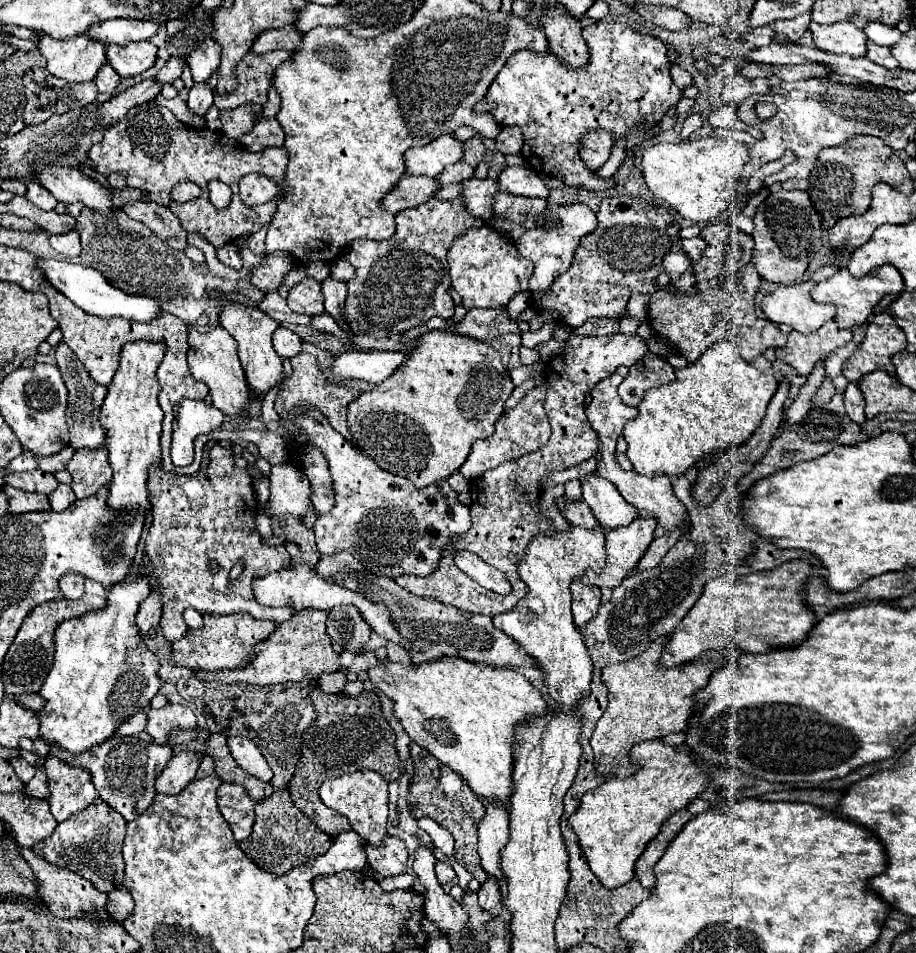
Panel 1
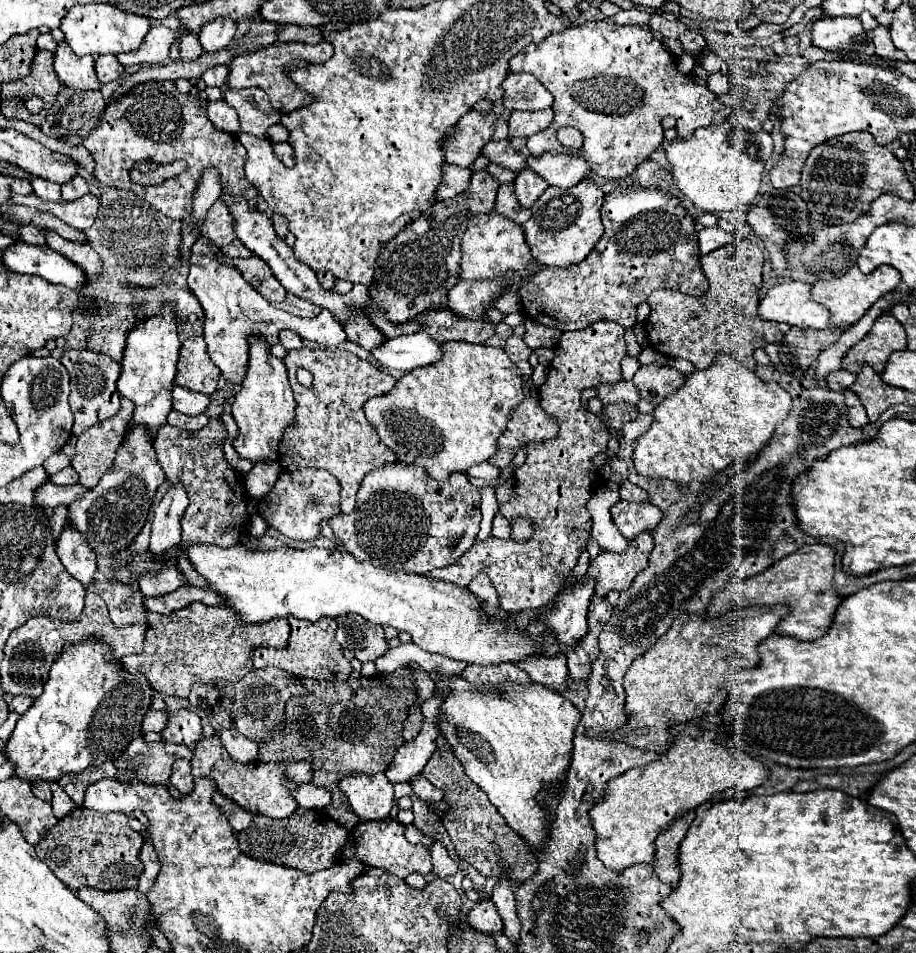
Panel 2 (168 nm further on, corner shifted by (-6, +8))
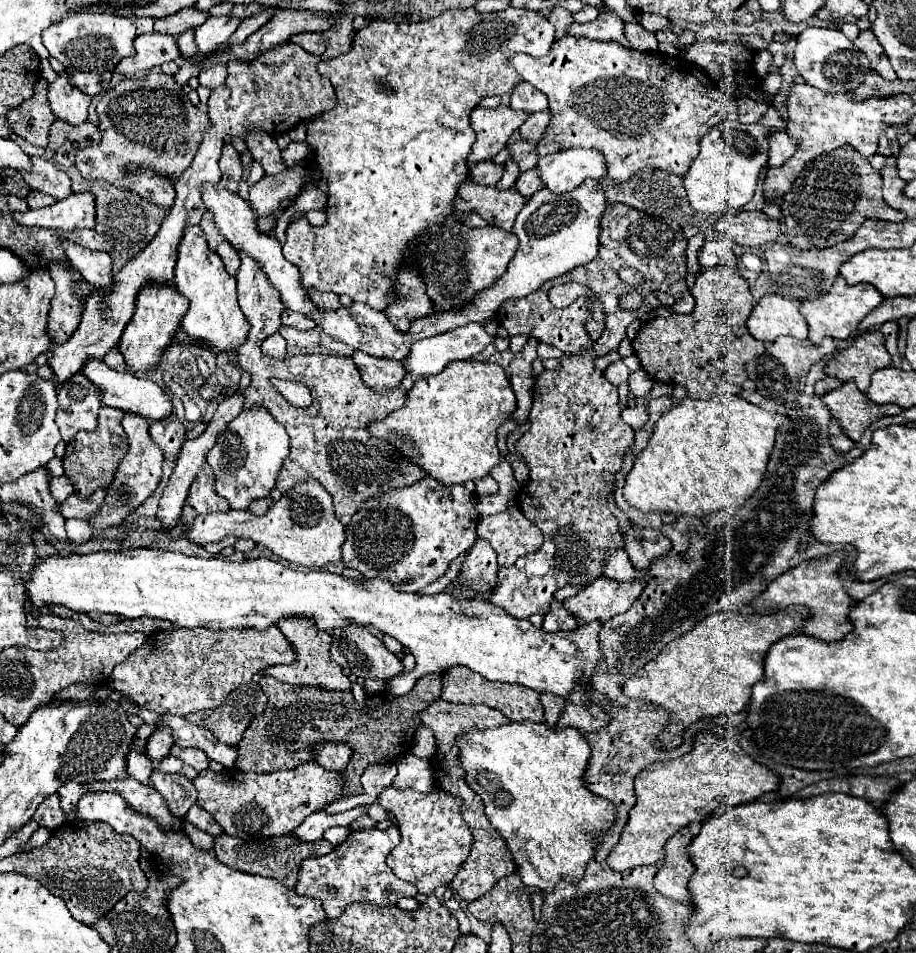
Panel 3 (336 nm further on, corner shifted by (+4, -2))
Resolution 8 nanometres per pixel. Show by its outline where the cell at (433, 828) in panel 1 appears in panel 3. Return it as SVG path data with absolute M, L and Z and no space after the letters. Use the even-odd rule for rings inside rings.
M406 754L396 760L398 774L392 780L392 786L396 788L414 788L418 792L432 790L434 786L434 770L430 762L416 758L414 754Z

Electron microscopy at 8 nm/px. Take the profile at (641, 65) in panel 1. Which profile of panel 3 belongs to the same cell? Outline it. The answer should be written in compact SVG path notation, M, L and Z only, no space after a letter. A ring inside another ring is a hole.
M564 36L552 44L550 54L544 58L514 54L510 62L524 76L526 82L542 90L550 100L550 110L554 116L546 136L538 142L538 154L546 156L548 152L568 150L576 146L596 148L606 156L608 178L612 178L614 182L624 182L646 166L684 176L698 154L700 138L708 130L712 130L712 126L722 122L722 108L726 104L726 96L714 90L714 82L708 78L708 74L678 56L628 50L616 40L598 42L588 38ZM692 106L696 108L696 112L710 118L712 122L692 122Z

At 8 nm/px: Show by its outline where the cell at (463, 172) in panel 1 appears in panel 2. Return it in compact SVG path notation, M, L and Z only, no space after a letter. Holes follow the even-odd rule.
M504 138L486 144L480 156L486 156L492 164L498 164L512 172L520 172L526 158L530 156L530 150L526 148L526 138Z

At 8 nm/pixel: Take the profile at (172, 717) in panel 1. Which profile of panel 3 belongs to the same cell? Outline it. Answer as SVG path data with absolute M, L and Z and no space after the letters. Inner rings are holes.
M178 744L172 746L172 756L180 758L182 762L190 764L192 768L196 768L198 772L202 770L208 770L208 756L202 752L202 750L194 750L194 748L180 748Z

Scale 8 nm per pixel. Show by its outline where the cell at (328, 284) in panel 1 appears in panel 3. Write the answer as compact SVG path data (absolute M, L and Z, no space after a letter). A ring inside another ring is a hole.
M354 352L352 360L356 362L362 380L372 390L384 390L384 388L396 388L404 376L408 374L402 366L402 362L396 360L384 360L384 358L372 358L364 352Z

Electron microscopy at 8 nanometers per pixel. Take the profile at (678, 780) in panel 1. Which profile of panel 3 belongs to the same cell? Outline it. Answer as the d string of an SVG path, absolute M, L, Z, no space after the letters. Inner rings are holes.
M698 736L696 746L686 756L648 764L636 776L636 806L630 810L630 820L620 842L608 856L608 866L612 870L630 870L662 862L664 844L680 828L690 822L704 822L720 810L752 802L766 792L778 790L782 778L774 770L732 748L740 746L734 740L704 740L704 736Z

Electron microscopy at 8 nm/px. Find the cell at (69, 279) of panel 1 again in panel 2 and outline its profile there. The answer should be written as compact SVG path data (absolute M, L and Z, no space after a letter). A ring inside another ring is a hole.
M16 242L2 254L2 262L20 274L36 274L44 280L66 286L74 292L80 292L88 286L86 272L78 268L74 262L64 258L62 254L54 252L48 246L32 246L24 242Z

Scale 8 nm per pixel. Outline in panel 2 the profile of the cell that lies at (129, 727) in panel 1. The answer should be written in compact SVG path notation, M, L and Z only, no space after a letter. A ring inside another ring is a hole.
M148 710L146 718L142 720L142 732L162 732L162 728L166 726L168 714L166 712L156 712L156 710Z

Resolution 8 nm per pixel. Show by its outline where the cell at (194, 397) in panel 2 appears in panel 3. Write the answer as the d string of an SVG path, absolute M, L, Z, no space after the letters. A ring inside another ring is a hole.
M90 358L90 360L84 362L82 374L90 382L94 382L94 386L100 390L100 398L102 398L104 406L120 408L124 412L134 412L134 414L140 414L140 416L150 418L150 420L162 420L162 418L168 418L174 412L170 396L158 384L154 384L152 380L136 378L132 374L120 374L114 368L106 366L102 360L96 360L96 358Z

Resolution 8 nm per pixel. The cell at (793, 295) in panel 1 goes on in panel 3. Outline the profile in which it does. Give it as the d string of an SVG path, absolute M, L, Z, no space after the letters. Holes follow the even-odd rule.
M776 294L762 296L746 320L748 332L762 342L774 342L778 336L794 336L804 340L808 324L800 314L800 300L786 300Z

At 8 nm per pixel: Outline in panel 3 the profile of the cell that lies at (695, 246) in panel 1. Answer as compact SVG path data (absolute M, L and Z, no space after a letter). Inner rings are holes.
M706 240L700 250L700 266L736 266L736 254L732 252L732 244L726 240Z

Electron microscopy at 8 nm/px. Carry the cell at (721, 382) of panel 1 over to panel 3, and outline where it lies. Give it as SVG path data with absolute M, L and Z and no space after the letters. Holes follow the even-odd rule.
M712 396L710 400L684 398L674 410L660 416L648 446L638 454L630 474L626 476L624 500L642 512L666 512L676 516L708 516L720 510L736 514L740 506L758 490L774 446L776 430L782 422L780 414L766 412L740 396Z

